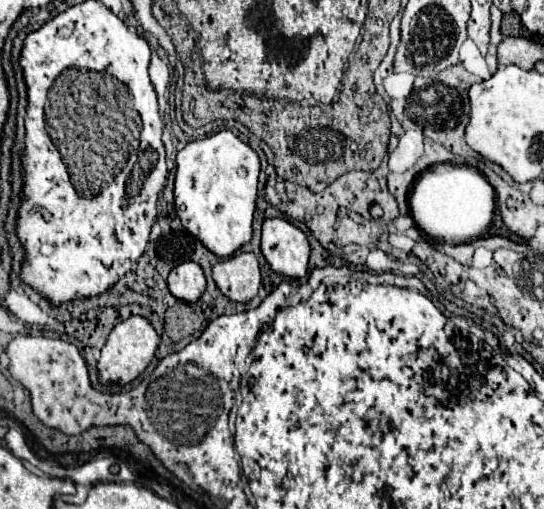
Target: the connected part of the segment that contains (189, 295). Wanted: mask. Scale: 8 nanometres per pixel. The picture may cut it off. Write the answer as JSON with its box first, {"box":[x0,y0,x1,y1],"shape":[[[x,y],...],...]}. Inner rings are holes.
{"box":[168,261,206,303],"shape":[[[184,261],[176,265],[168,275],[168,287],[176,299],[188,303],[196,301],[206,289],[206,277],[202,267],[194,261]]]}

